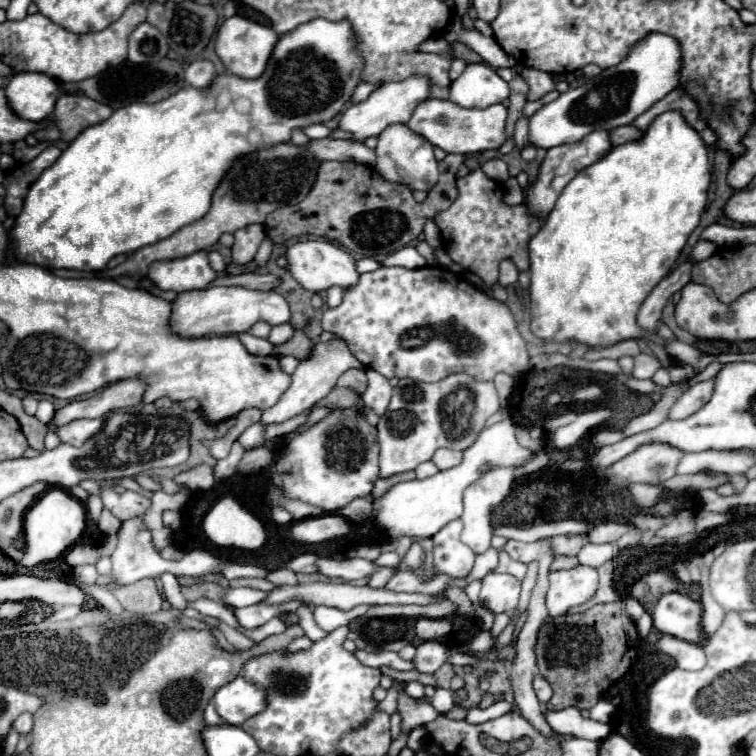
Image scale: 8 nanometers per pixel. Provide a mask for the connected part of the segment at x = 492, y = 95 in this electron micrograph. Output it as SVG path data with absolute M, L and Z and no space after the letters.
M471 63L449 85L449 101L465 109L485 109L509 97L509 85L497 75L491 65Z

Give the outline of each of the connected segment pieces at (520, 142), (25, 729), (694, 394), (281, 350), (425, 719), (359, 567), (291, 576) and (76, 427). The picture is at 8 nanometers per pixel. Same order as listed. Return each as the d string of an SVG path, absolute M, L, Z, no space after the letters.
M521 117L515 123L515 147L523 149L527 145L527 117Z
M23 713L23 715L15 721L15 725L13 725L13 729L15 729L19 735L27 735L27 733L31 731L31 727L33 727L33 717L31 717L29 713Z
M713 379L693 385L669 409L669 419L685 419L685 417L693 415L711 399L711 393L713 393Z
M299 329L299 331L295 331L295 335L293 335L291 341L273 347L273 355L279 355L279 357L281 357L281 355L293 355L295 359L303 361L303 359L309 357L311 347L313 347L313 341L305 335L305 331Z
M409 701L403 707L399 707L399 713L403 715L401 727L405 731L411 731L411 729L415 729L419 725L425 725L425 723L429 723L429 721L439 717L439 713L435 709L431 709L431 707L427 707L423 701Z
M321 557L317 561L317 567L319 567L319 573L323 573L327 577L339 577L339 579L345 579L345 581L369 579L377 571L383 569L381 565L377 565L375 561L369 561L369 559L335 561L335 559L329 559L329 557Z
M275 569L275 571L267 573L267 581L271 581L273 585L295 585L297 575L287 569Z
M97 419L97 421L71 421L69 425L57 429L57 435L61 437L63 443L73 445L73 447L81 447L89 437L93 437L93 433L101 433L101 429L105 429L105 419Z

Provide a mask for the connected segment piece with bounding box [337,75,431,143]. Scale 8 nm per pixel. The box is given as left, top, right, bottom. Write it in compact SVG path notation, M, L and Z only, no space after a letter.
M413 75L405 81L397 81L397 83L385 83L381 87L377 87L369 99L365 99L363 103L351 105L347 107L341 115L339 115L339 123L337 129L349 133L349 141L355 143L365 143L365 139L369 137L377 137L387 125L395 125L395 123L407 123L413 109L427 99L427 91L429 91L429 79L421 77L421 75Z

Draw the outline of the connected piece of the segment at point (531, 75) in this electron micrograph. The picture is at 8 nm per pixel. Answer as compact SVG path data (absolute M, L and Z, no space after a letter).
M523 67L521 69L521 77L527 81L529 85L529 101L535 101L535 99L541 99L545 93L553 91L553 77L545 71L539 71L539 69L533 69L533 67Z

